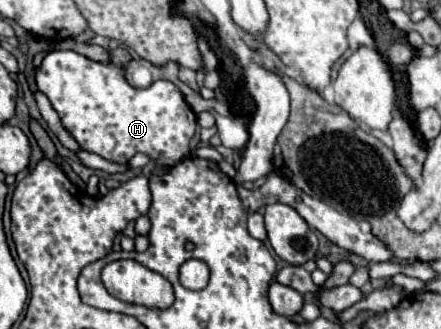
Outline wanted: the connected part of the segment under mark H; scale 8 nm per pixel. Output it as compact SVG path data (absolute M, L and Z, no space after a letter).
M126 48L112 50L110 62L96 62L80 56L74 50L52 50L36 68L38 90L48 96L50 104L62 120L62 126L84 150L90 150L116 164L126 164L134 154L142 152L160 166L174 166L190 152L188 144L196 130L196 114L186 104L180 88L168 80L156 80L148 88L134 88L132 84L128 84L124 76L124 64L128 64L130 60L132 56Z

